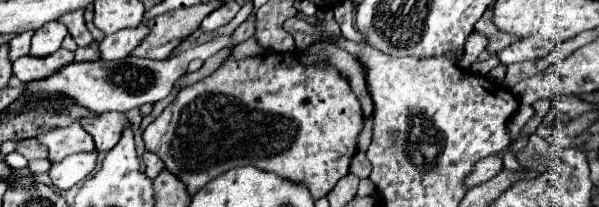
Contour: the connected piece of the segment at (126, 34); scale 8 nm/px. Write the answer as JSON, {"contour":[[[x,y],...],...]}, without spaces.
{"contour":[[[142,23],[138,27],[128,27],[128,29],[122,29],[118,33],[104,37],[104,41],[100,43],[100,57],[106,61],[126,57],[132,53],[134,47],[138,47],[142,43],[142,39],[148,33],[150,33],[150,27],[146,23]]]}

